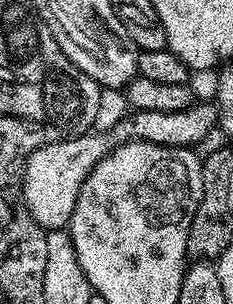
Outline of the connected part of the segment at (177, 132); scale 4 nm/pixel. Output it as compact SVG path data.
M195 103L189 109L175 111L174 113L164 113L163 111L130 112L119 123L115 123L115 127L111 127L111 131L107 131L106 133L90 131L81 136L69 137L63 141L53 142L50 145L39 147L33 154L26 157L25 171L21 175L20 200L24 201L25 210L29 212L31 219L35 219L35 223L39 223L41 229L48 231L51 229L66 228L71 219L71 215L75 211L75 201L79 199L79 191L83 187L87 175L91 175L94 167L96 167L112 149L128 141L150 141L156 145L173 145L176 149L197 147L197 144L199 144L212 129L214 132L216 125L217 110L212 104L201 105L201 103Z

